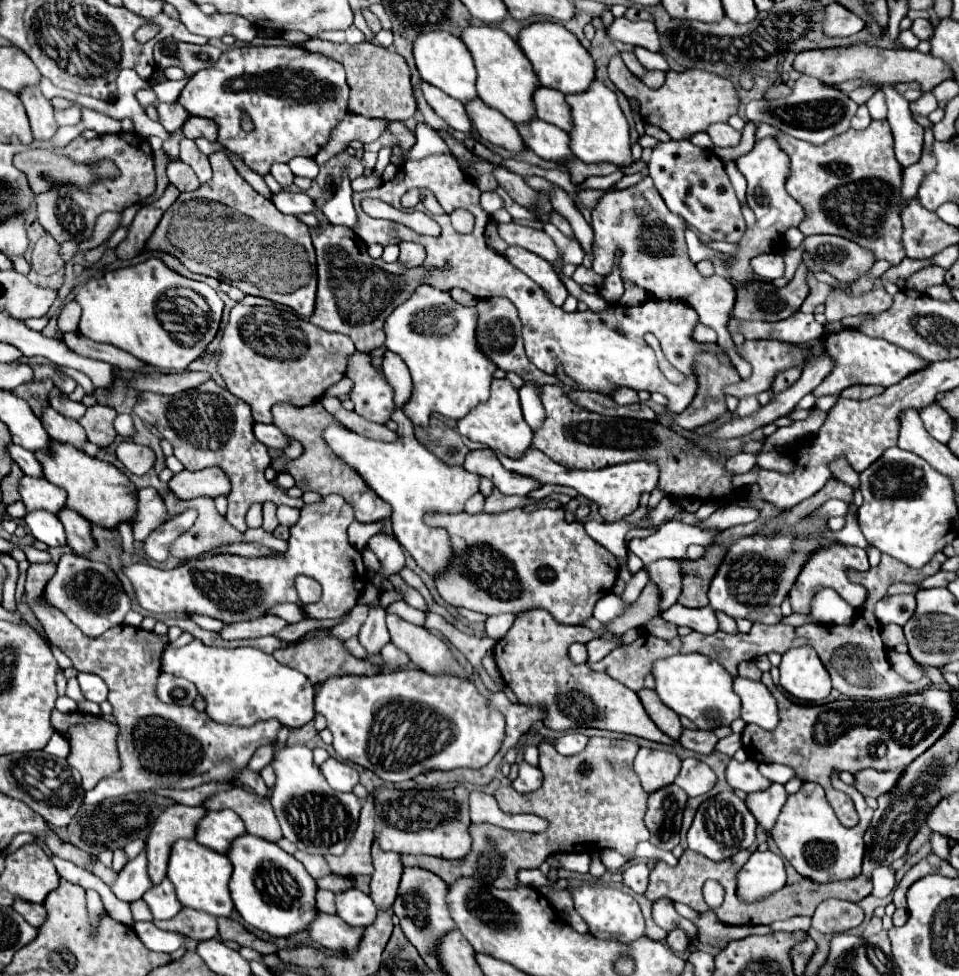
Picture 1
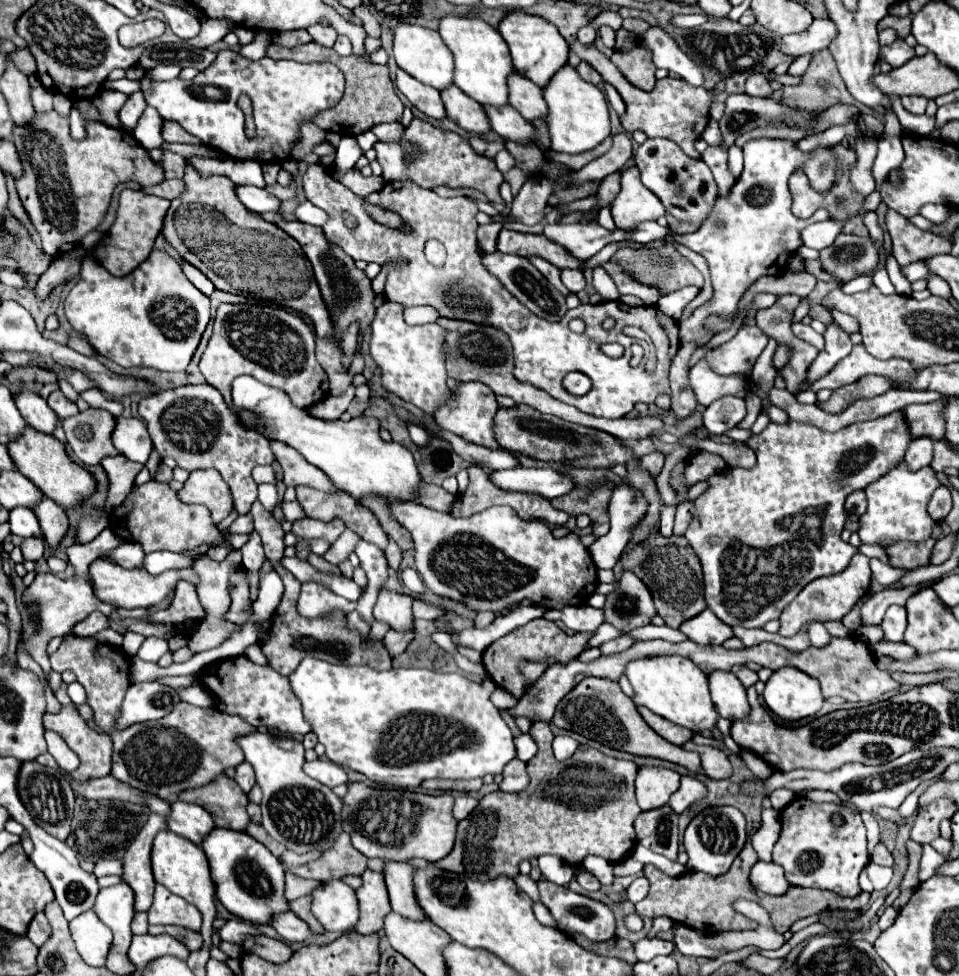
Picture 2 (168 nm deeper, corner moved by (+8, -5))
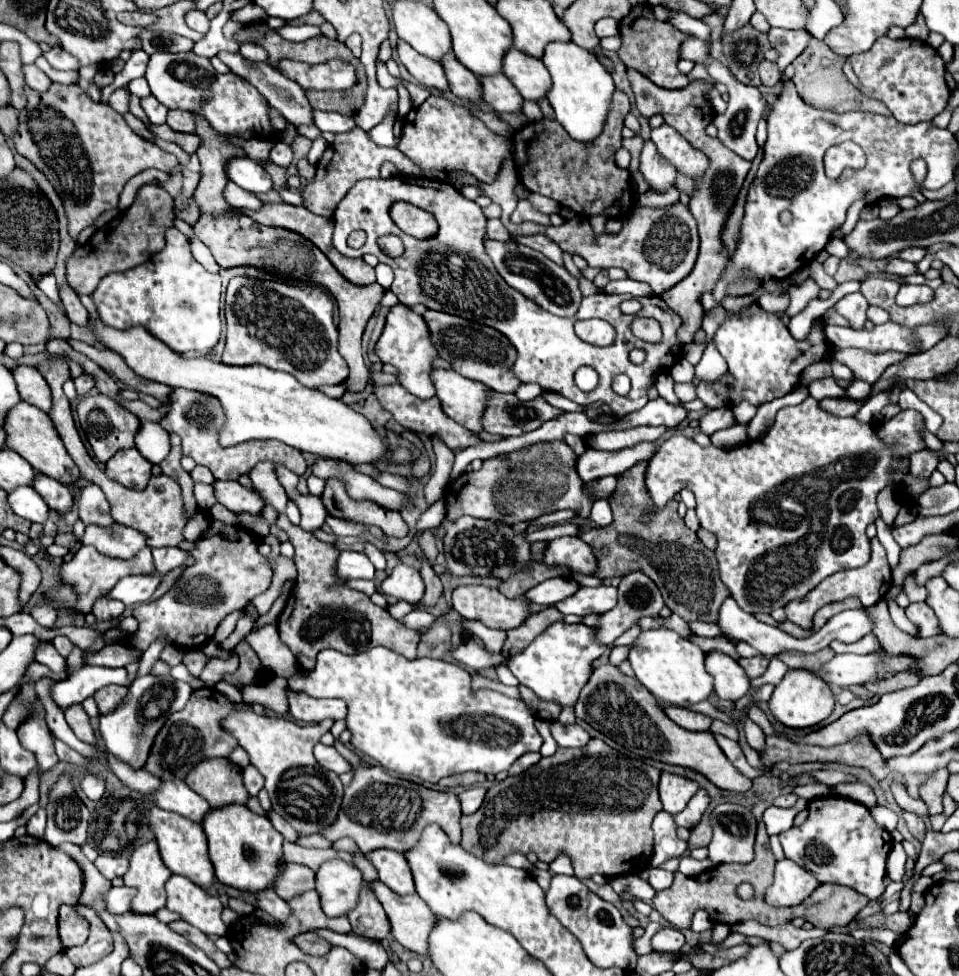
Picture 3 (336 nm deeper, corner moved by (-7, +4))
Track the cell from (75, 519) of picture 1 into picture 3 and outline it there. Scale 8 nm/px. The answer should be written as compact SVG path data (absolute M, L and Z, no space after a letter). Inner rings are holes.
M38 473L32 487L40 493L40 497L46 501L46 505L50 509L58 511L60 515L66 515L74 505L74 497L72 497L70 489L66 485L58 483L56 479L50 479L50 477Z

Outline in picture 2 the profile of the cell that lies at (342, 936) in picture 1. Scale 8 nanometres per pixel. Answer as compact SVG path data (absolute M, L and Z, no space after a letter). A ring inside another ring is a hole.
M283 912L283 914L275 914L271 920L271 926L277 930L277 934L289 942L301 942L311 938L311 932L307 928L307 924L297 918L293 912Z

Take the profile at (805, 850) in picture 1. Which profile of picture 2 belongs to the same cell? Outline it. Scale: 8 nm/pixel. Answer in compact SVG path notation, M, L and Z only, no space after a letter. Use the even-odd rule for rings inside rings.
M797 798L781 812L781 836L773 848L773 862L783 866L793 886L831 890L851 898L859 896L859 874L869 862L865 824L859 814L851 814L837 804L817 804ZM835 814L843 818L841 826L833 824Z

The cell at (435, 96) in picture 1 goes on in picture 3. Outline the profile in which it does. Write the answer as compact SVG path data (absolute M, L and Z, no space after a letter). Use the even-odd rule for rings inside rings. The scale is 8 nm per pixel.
M398 41L398 57L420 85L424 85L428 89L448 91L448 81L444 75L444 67L440 63L420 55L406 41Z

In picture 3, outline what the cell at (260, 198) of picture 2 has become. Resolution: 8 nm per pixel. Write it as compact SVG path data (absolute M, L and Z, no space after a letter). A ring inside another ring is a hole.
M248 157L232 159L228 163L228 169L226 171L228 171L230 181L234 181L236 185L244 187L250 193L256 193L258 195L258 193L268 193L268 191L274 189L272 179L266 173L266 169L260 163L248 159Z

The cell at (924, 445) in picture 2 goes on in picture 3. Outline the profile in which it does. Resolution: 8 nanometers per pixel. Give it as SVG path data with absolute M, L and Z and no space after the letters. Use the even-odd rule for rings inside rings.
M926 447L926 449L922 449L922 451L918 451L918 453L914 453L910 457L910 473L912 475L930 477L932 471L936 469L938 461L940 461L940 455L936 451L932 451L932 449Z

